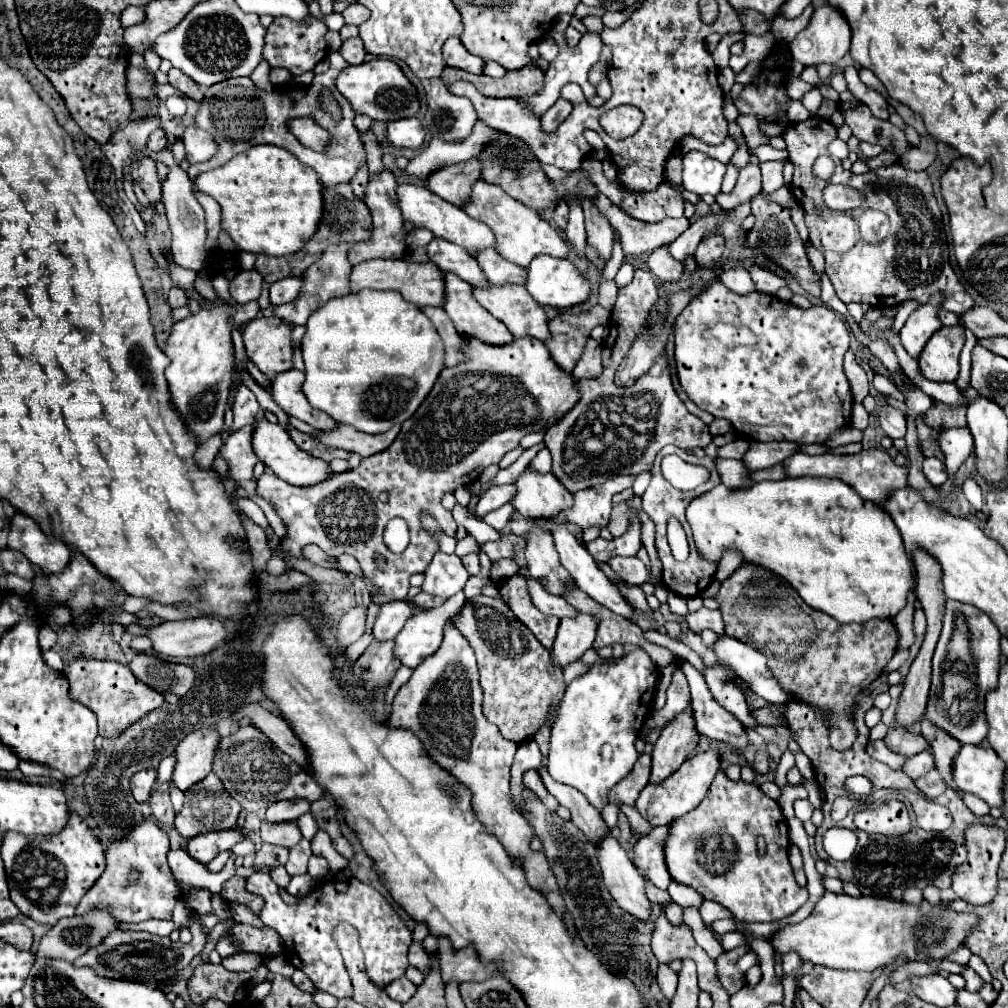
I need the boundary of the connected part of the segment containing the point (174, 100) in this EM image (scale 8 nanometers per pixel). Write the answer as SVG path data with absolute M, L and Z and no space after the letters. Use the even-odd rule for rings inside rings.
M181 95L168 97L165 104L170 114L175 117L183 116L187 109L185 99Z

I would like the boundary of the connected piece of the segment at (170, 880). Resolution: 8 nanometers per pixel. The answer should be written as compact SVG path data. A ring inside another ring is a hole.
M154 822L136 824L126 838L110 844L106 852L106 870L84 894L76 914L84 914L94 908L108 908L118 922L170 920L174 904L182 898L182 888L176 884L174 874L166 862L168 852L170 842L164 830L160 830ZM132 874L138 874L138 878L128 884Z

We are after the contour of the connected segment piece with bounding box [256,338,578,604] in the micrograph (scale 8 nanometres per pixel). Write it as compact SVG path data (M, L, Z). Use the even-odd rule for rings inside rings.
M468 338L464 344L464 354L466 360L460 362L460 366L442 368L432 392L414 412L414 416L402 424L402 430L392 442L392 446L382 450L380 454L362 458L358 468L332 474L332 478L326 478L316 486L292 486L282 478L276 478L276 474L268 470L258 478L256 494L262 496L276 510L282 522L286 522L286 538L280 540L280 550L286 556L306 560L302 554L302 548L306 544L318 544L328 556L334 558L344 552L352 554L354 558L358 558L364 574L376 584L376 594L372 596L376 604L390 600L406 600L410 588L410 574L424 572L434 552L438 550L438 542L430 538L420 524L420 512L428 510L430 514L434 514L440 522L440 528L448 536L454 536L456 522L450 510L442 506L442 496L446 492L456 490L458 486L472 484L486 466L498 464L504 454L514 450L526 434L542 430L554 414L566 414L578 400L578 390L574 388L572 374L560 370L560 366L556 366L556 362L550 358L544 342L536 338L514 338L512 342L508 342L508 346L488 346L478 338ZM380 492L390 494L390 500L386 504L378 500ZM394 516L404 518L410 528L410 544L402 554L390 552L382 542L384 526ZM374 554L382 554L386 558L384 570L378 570L372 564Z

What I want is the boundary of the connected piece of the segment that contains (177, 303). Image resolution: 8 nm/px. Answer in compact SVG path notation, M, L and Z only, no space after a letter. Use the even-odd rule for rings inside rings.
M172 286L172 290L168 292L168 304L172 308L180 308L180 306L188 306L188 296L184 294L184 290Z

